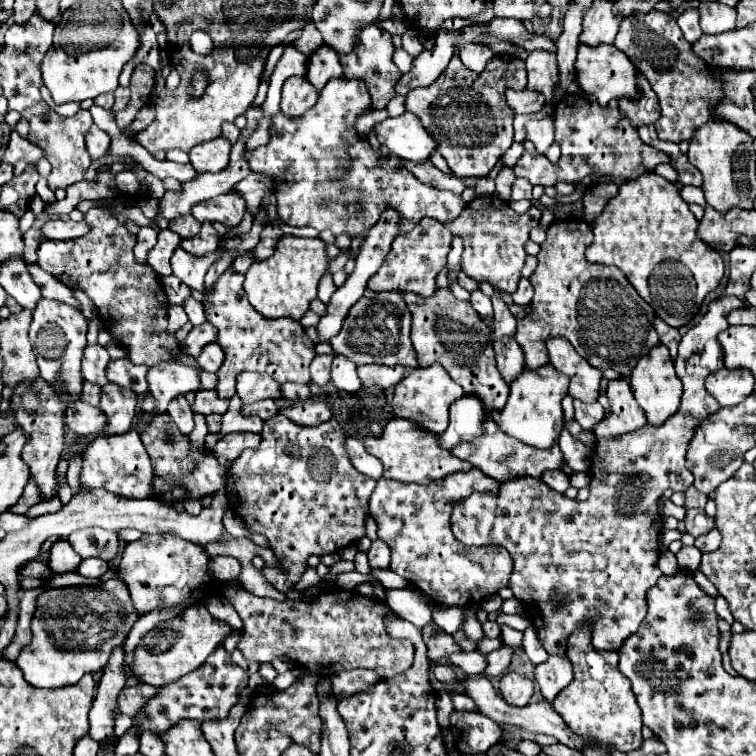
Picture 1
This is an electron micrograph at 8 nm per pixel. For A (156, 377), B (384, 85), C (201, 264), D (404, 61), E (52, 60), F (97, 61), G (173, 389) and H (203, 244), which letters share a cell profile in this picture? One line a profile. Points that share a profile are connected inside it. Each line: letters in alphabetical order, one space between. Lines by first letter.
A G
B
C
D
E F
H

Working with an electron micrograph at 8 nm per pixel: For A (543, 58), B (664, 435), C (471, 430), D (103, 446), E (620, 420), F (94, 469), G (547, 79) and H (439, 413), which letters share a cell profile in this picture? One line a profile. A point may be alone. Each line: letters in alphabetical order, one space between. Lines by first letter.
A G
B
C
D F
E
H

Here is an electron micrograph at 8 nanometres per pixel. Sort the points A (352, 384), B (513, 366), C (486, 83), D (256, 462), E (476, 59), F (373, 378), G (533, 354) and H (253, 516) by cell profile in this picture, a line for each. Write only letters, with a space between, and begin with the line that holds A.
A
B
C
D H
E
F
G

